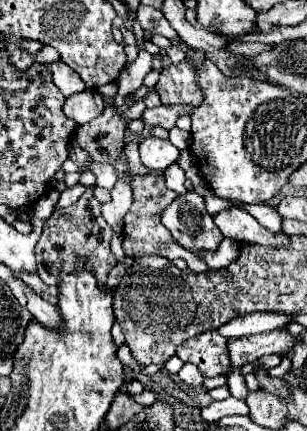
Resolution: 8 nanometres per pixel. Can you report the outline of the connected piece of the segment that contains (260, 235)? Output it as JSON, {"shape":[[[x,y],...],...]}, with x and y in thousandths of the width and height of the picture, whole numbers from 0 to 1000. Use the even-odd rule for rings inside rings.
{"shape":[[[739,483],[700,501],[700,520],[733,552],[759,552],[798,566],[850,571],[941,571],[941,552],[922,538],[883,538],[857,529],[811,492],[779,483]]]}

